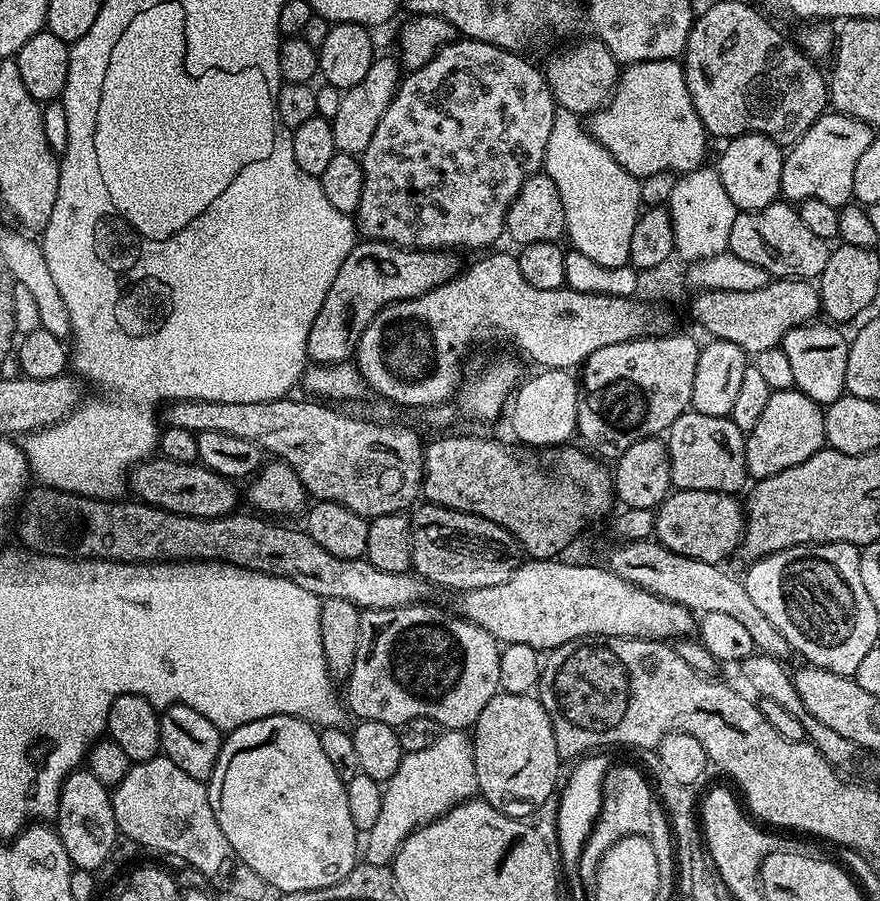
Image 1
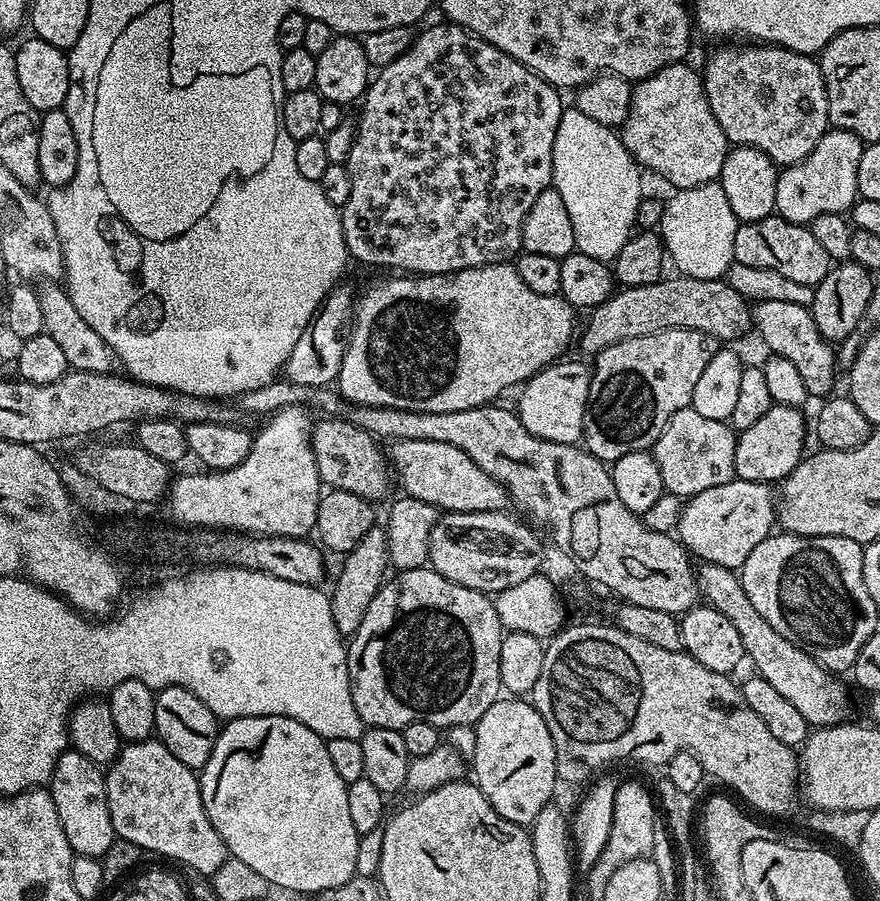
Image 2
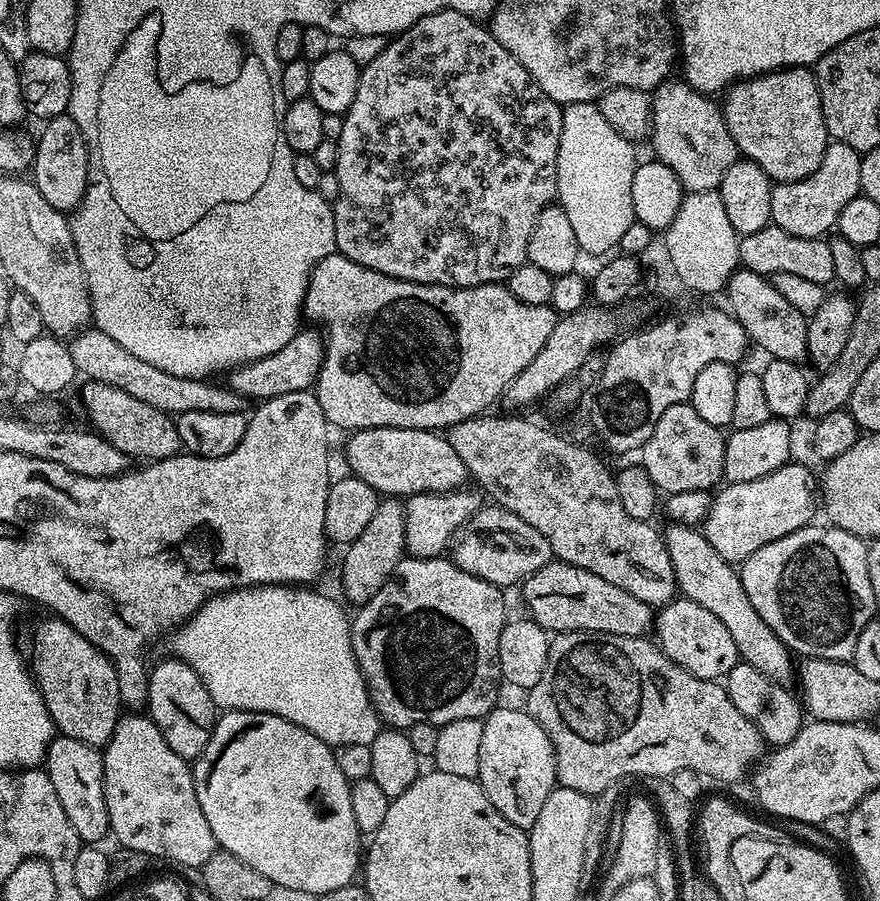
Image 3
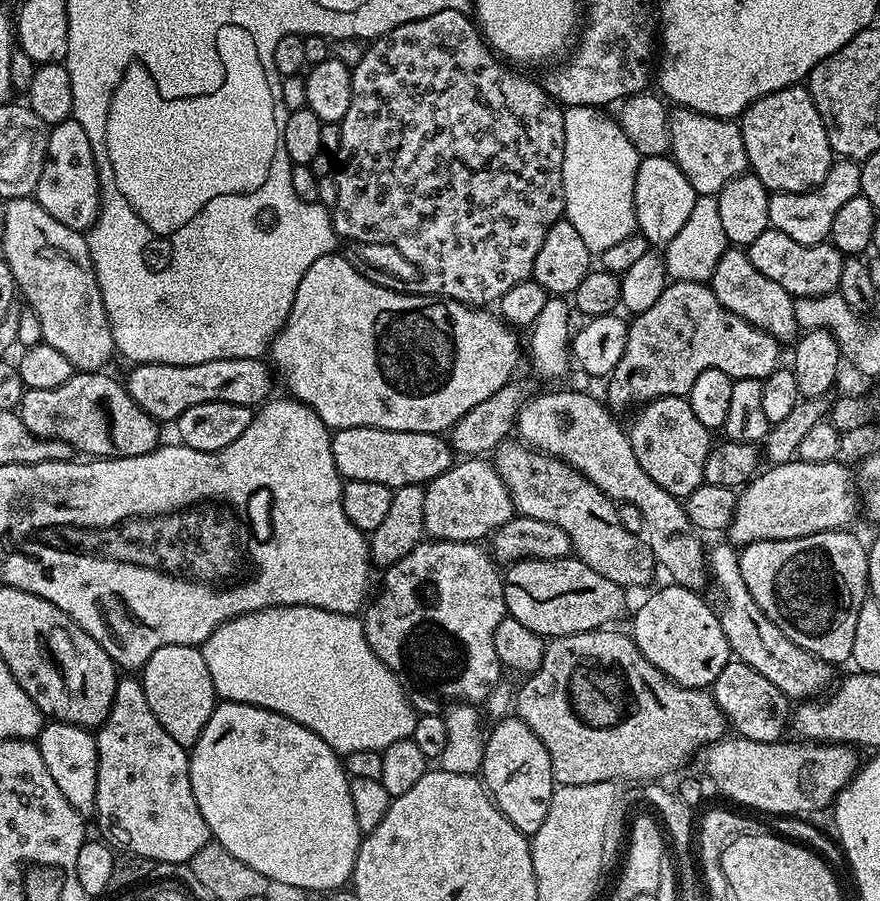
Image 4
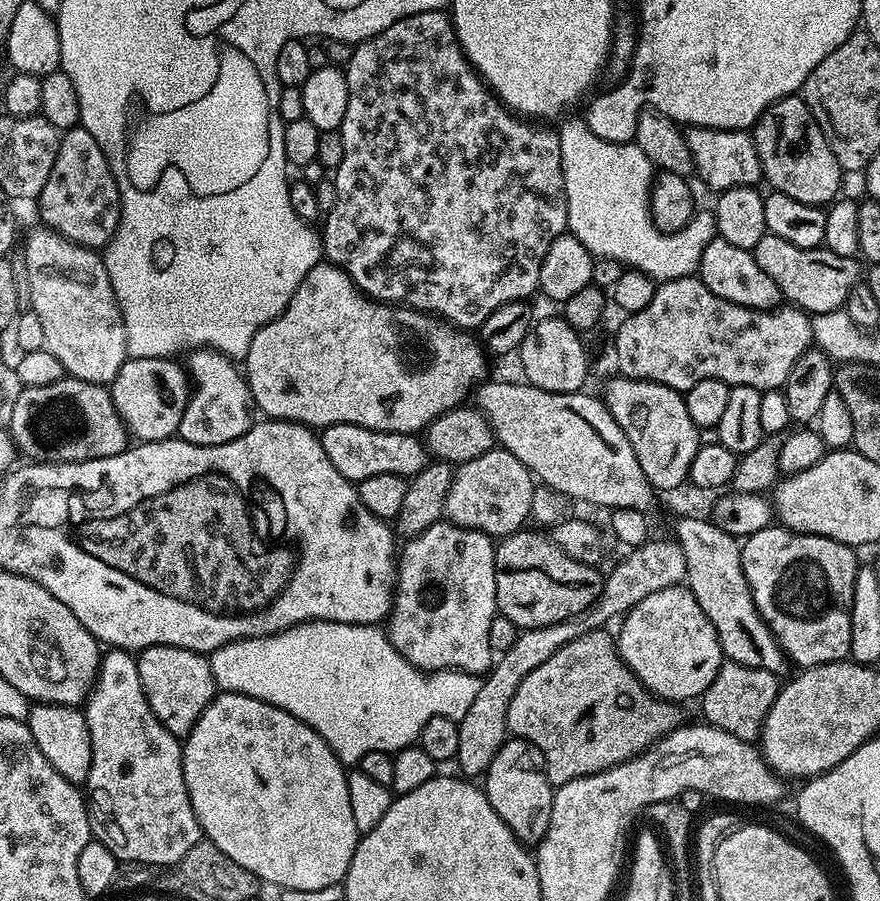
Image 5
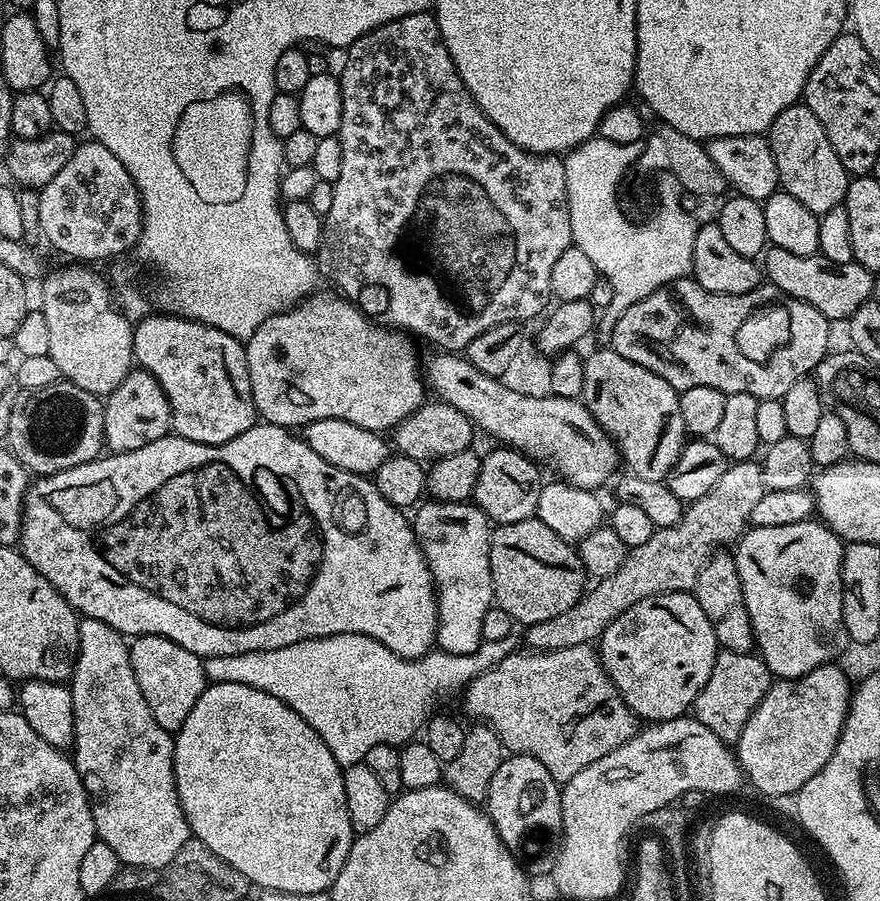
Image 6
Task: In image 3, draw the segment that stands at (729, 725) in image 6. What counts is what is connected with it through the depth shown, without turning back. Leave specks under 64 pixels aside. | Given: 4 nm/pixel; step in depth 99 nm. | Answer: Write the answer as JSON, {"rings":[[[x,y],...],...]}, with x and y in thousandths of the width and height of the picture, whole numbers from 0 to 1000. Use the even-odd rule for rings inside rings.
{"rings":[[[838,735],[822,751],[820,758],[825,770],[830,770],[830,779],[834,779],[840,790],[848,798],[857,801],[861,815],[866,815],[869,827],[885,828],[893,824],[902,824],[907,810],[916,802],[916,790],[903,767],[899,762],[880,757],[866,748],[866,744],[857,744],[857,739]]]}

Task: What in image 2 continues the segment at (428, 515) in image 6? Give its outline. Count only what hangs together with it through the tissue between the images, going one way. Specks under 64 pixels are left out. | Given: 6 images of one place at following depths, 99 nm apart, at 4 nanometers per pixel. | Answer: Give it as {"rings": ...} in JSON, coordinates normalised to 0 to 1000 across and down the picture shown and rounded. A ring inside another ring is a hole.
{"rings":[[[483,628],[451,634],[450,640],[438,643],[433,648],[430,659],[425,659],[425,668],[420,668],[415,684],[411,686],[411,695],[394,711],[395,720],[395,747],[398,748],[398,770],[402,779],[402,788],[407,788],[407,797],[411,797],[415,806],[420,808],[442,808],[443,810],[455,810],[466,806],[466,801],[489,801],[494,808],[508,810],[522,810],[528,806],[540,806],[557,788],[557,784],[563,777],[569,776],[570,760],[568,758],[568,727],[570,726],[570,713],[575,705],[575,699],[569,695],[566,686],[566,677],[560,663],[553,657],[534,655],[530,650],[520,650],[520,646],[511,646],[511,642],[502,642],[490,630]]]}

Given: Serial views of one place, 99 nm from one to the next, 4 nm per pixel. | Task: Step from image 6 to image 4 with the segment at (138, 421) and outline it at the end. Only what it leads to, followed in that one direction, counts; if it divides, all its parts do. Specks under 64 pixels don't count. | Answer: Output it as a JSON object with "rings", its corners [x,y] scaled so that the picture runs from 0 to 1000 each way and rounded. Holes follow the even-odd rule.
{"rings":[[[248,397],[239,402],[225,402],[211,406],[202,406],[201,404],[155,404],[147,407],[150,410],[145,413],[143,430],[148,442],[152,442],[152,446],[166,459],[173,462],[174,466],[199,468],[207,458],[216,455],[216,451],[225,451],[234,446],[261,446],[263,448],[274,448],[281,453],[299,450],[310,438],[309,417],[311,422],[310,410],[303,403],[300,405],[300,403],[299,398],[290,400],[289,397]]]}

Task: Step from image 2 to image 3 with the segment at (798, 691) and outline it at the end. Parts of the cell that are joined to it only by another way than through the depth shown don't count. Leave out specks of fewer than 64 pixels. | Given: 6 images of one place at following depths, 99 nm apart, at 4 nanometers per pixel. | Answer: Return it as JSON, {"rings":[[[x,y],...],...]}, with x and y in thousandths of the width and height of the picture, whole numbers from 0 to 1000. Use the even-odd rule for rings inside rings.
{"rings":[[[778,582],[758,583],[759,587],[753,587],[752,594],[755,605],[761,615],[761,628],[766,628],[766,642],[772,660],[784,668],[793,668],[793,673],[802,673],[825,699],[830,699],[830,708],[834,708],[834,717],[839,717],[841,733],[847,737],[857,739],[857,744],[866,744],[870,752],[889,760],[897,758],[902,750],[901,725],[888,713],[884,704],[870,695],[866,681],[857,677],[852,664],[841,645],[841,636],[831,626],[826,626],[807,606],[807,602],[801,597],[799,589],[794,585],[785,586]]]}

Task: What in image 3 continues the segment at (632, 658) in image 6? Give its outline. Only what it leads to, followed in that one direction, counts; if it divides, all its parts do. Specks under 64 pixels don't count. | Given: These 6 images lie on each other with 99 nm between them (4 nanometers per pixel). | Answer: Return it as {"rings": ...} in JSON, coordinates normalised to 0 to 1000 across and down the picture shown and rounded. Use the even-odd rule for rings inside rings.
{"rings":[[[776,664],[760,666],[744,680],[743,710],[750,723],[767,737],[799,755],[817,756],[841,733],[839,717],[834,717],[830,699],[825,699],[825,695],[820,695],[802,673],[793,673],[793,668]]]}

